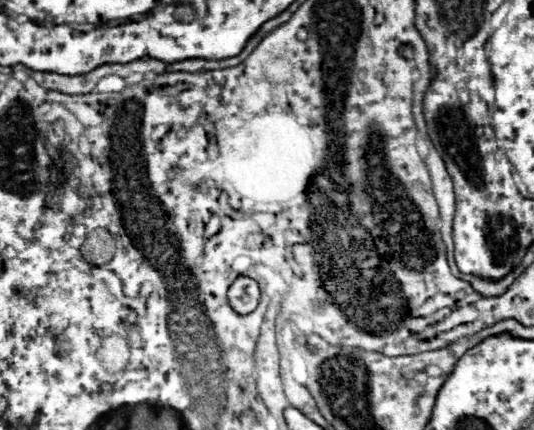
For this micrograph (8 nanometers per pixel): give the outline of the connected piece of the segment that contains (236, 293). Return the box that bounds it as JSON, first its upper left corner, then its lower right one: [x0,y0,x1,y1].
[229,277,259,315]

